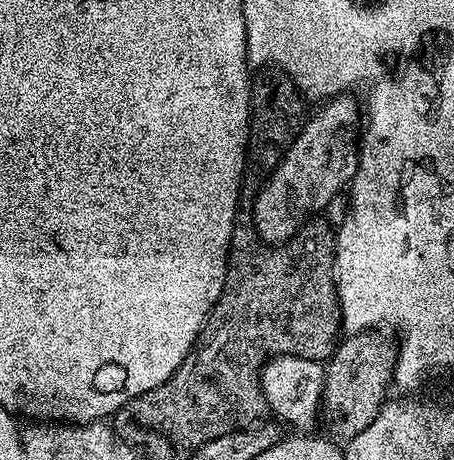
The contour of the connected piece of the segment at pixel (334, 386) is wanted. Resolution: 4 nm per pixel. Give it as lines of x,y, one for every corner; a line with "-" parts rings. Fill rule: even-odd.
377,330
348,335
334,347
331,357
333,369
323,376
323,391
319,396
319,412
325,416
329,427
328,435
337,442
355,438
379,414
381,405
386,403
385,391
391,388
393,368
397,365
395,344
388,335

